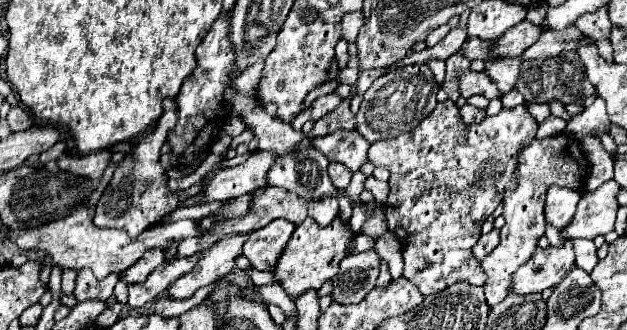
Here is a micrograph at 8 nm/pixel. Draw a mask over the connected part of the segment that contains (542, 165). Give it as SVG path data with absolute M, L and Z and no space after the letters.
M548 136L548 138L534 138L518 152L518 168L516 168L516 190L504 192L504 220L506 224L500 228L500 244L482 260L482 268L486 272L486 300L490 306L502 302L510 288L510 278L524 264L538 246L538 238L544 236L546 220L544 220L544 200L550 186L564 186L572 190L580 190L588 176L588 162L570 136Z

